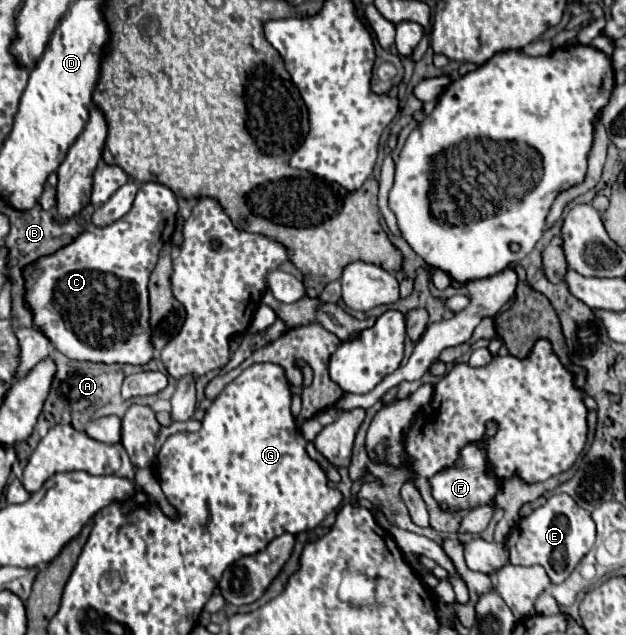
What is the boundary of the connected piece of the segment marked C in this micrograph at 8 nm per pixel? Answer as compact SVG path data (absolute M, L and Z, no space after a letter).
M144 182L138 188L134 206L130 208L128 214L124 214L118 222L112 222L108 226L90 226L86 232L82 232L78 238L74 238L74 242L70 242L68 246L62 246L60 250L56 250L54 254L48 256L40 256L34 264L24 266L22 268L22 276L24 276L24 302L26 308L32 312L34 316L34 326L38 326L38 330L42 330L42 334L46 334L46 338L50 338L50 342L68 358L72 360L88 360L88 362L104 362L104 364L146 364L152 356L152 342L150 342L150 328L148 328L148 276L154 270L154 264L158 260L158 252L164 246L164 242L168 242L174 234L174 226L176 226L176 212L178 212L178 204L176 204L176 196L170 188L158 184L158 182Z

